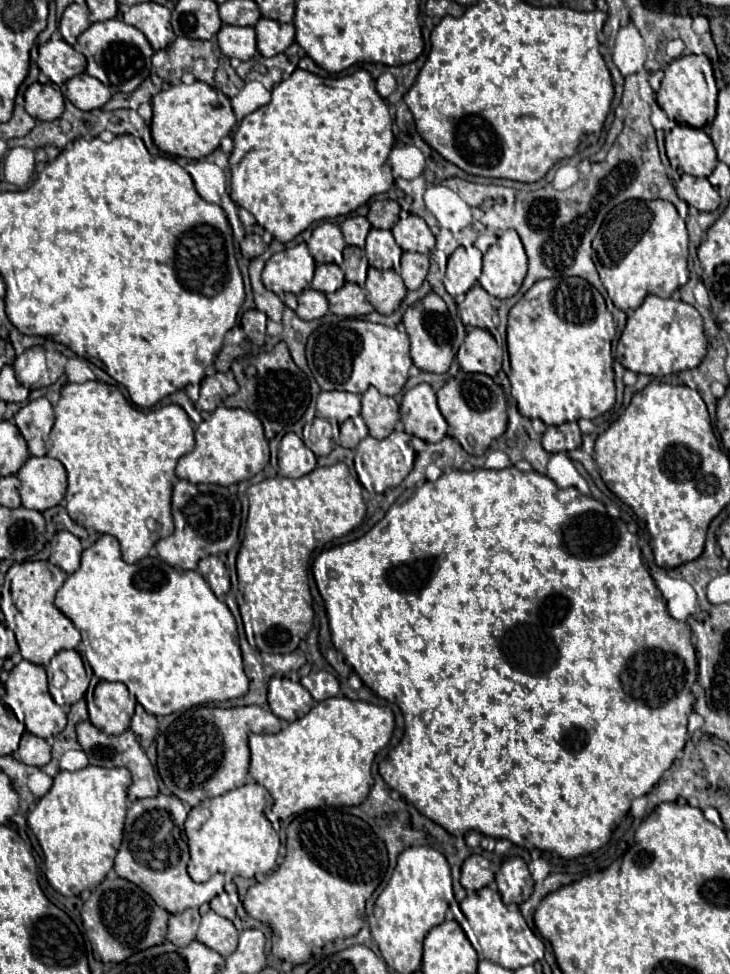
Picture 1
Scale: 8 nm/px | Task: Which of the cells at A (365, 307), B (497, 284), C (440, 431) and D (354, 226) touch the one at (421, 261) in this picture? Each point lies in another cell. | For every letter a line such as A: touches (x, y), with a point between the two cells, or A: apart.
A: apart
B: apart
C: apart
D: apart

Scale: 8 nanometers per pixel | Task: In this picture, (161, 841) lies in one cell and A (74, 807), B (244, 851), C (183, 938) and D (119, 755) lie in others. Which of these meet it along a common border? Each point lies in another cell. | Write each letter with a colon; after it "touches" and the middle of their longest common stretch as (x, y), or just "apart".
A: touches (122, 836)
B: touches (189, 856)
C: touches (184, 909)
D: touches (144, 797)

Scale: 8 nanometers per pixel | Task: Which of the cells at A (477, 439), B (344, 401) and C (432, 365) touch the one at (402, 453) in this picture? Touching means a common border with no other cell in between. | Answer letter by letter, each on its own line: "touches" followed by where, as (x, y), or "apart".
A: apart
B: apart
C: apart

